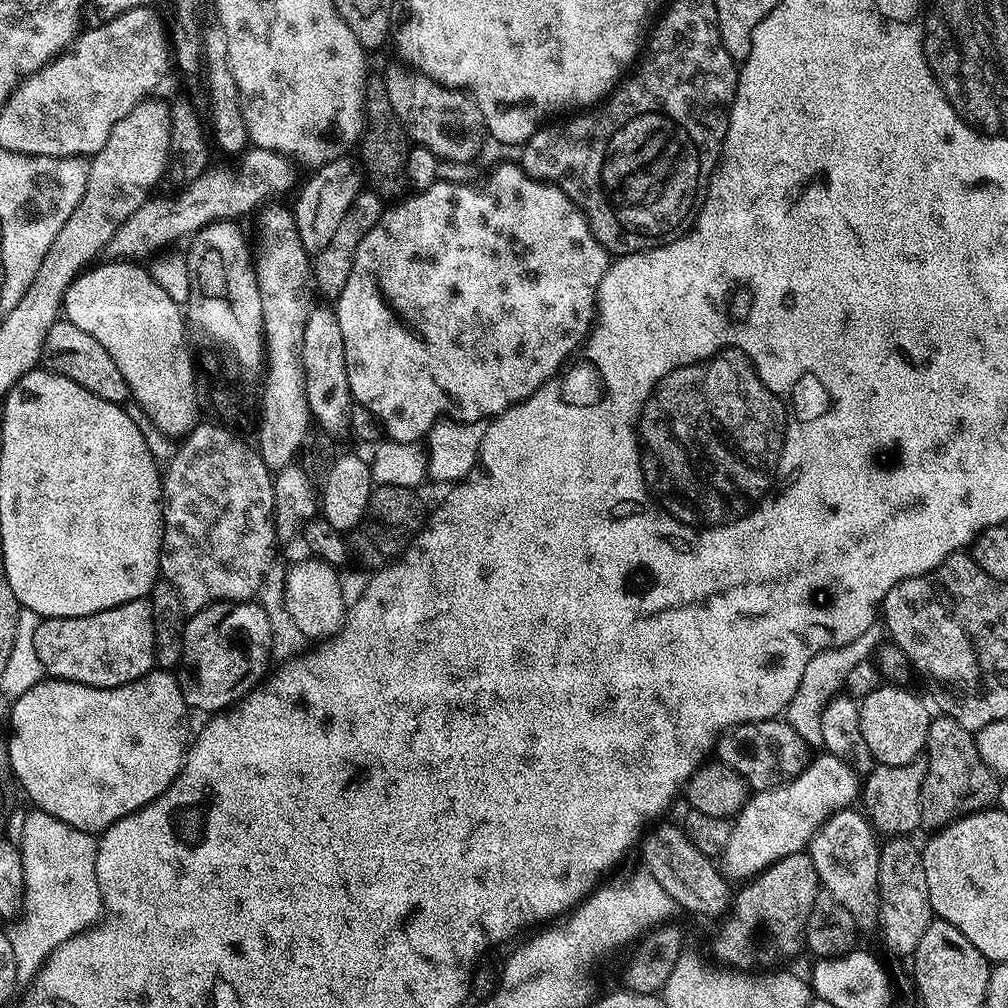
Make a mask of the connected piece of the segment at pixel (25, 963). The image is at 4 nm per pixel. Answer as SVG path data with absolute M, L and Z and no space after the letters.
M31 811L20 824L18 839L24 875L23 907L17 924L7 929L20 982L31 981L55 948L93 927L104 911L96 873L97 837L45 812Z

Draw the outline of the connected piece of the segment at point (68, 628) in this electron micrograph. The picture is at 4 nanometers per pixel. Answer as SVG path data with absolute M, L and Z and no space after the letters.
M147 599L131 600L122 606L114 606L110 610L102 610L98 614L90 614L89 616L49 616L41 619L40 625L34 633L33 640L35 653L38 654L38 659L42 662L44 671L49 677L58 680L69 680L86 688L123 688L130 682L142 678L147 672L153 671L155 665L154 618L152 617L151 606Z

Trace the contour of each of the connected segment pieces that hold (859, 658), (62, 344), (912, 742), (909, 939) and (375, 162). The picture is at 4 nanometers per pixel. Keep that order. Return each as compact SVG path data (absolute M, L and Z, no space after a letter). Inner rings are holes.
M874 626L866 630L866 634L862 634L862 638L858 638L852 644L822 650L822 654L814 654L814 658L810 658L810 663L802 673L802 682L798 682L798 690L794 690L794 698L790 698L786 709L788 724L794 726L794 730L798 730L798 734L802 734L802 738L810 746L822 745L822 710L826 710L830 701L836 699L843 689L846 674L850 674L854 666L865 663L871 657L868 656L871 652L873 655L882 640L879 631L881 632L881 629Z
M61 318L54 326L50 326L44 339L42 364L47 371L70 378L70 382L78 382L78 386L90 390L90 394L98 394L98 398L106 398L106 402L123 405L129 399L126 378L122 378L122 370L118 370L114 358L106 354L106 346L90 338L86 330L78 330L78 326L74 326L66 318Z
M888 682L859 701L862 738L866 738L866 746L876 764L902 766L925 751L924 743L933 717L928 716L927 706L908 690Z
M904 836L891 837L881 845L879 858L879 929L882 930L887 946L898 954L911 955L922 938L926 926L933 917L929 904L929 891L926 887L925 868L922 854Z
M380 78L369 79L364 89L364 135L358 141L359 163L366 173L371 191L385 202L399 202L405 199L408 175L406 174L406 158L410 141L404 127L394 114L394 106L390 106L388 92L384 81ZM364 163L364 164L363 164ZM365 168L365 169L364 169ZM368 171L368 176L367 172Z

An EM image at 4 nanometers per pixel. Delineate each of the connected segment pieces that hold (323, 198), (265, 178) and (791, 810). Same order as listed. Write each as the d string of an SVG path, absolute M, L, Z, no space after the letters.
M352 158L332 160L315 169L309 176L312 177L305 182L300 197L294 203L294 215L302 246L309 254L315 254L324 249L330 238L334 238L334 230L338 230L342 218L346 218L346 210L350 210L354 198L362 190L362 176L358 171L357 161Z
M252 146L237 160L240 161L236 168L205 168L198 178L183 185L177 196L157 195L145 200L134 214L130 214L130 218L126 218L126 222L122 222L122 226L118 226L118 230L114 230L114 238L110 238L106 249L107 255L112 255L109 257L116 262L143 261L143 256L151 257L167 249L164 248L167 244L183 236L191 237L207 224L215 224L218 220L236 222L241 219L239 216L251 217L266 201L280 198L296 180L297 169L290 163L289 157L280 156L277 152Z
M827 754L809 759L806 770L789 784L749 795L744 809L734 817L732 837L722 853L724 876L732 882L747 882L783 856L805 851L820 827L834 813L845 811L855 796L857 799L857 773L844 760Z

